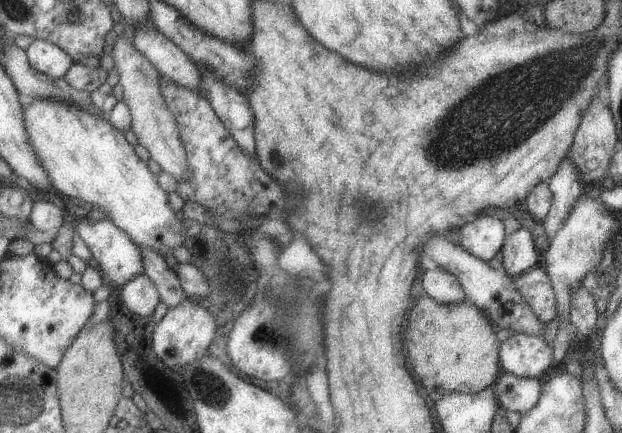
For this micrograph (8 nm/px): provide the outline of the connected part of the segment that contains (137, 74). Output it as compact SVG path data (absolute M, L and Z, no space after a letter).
M118 38L112 51L114 69L119 77L118 84L123 89L121 101L130 111L131 131L137 137L138 145L147 150L150 159L157 163L162 173L173 176L176 180L186 175L186 152L178 136L178 129L171 114L167 111L161 97L155 68L131 45L126 38Z

